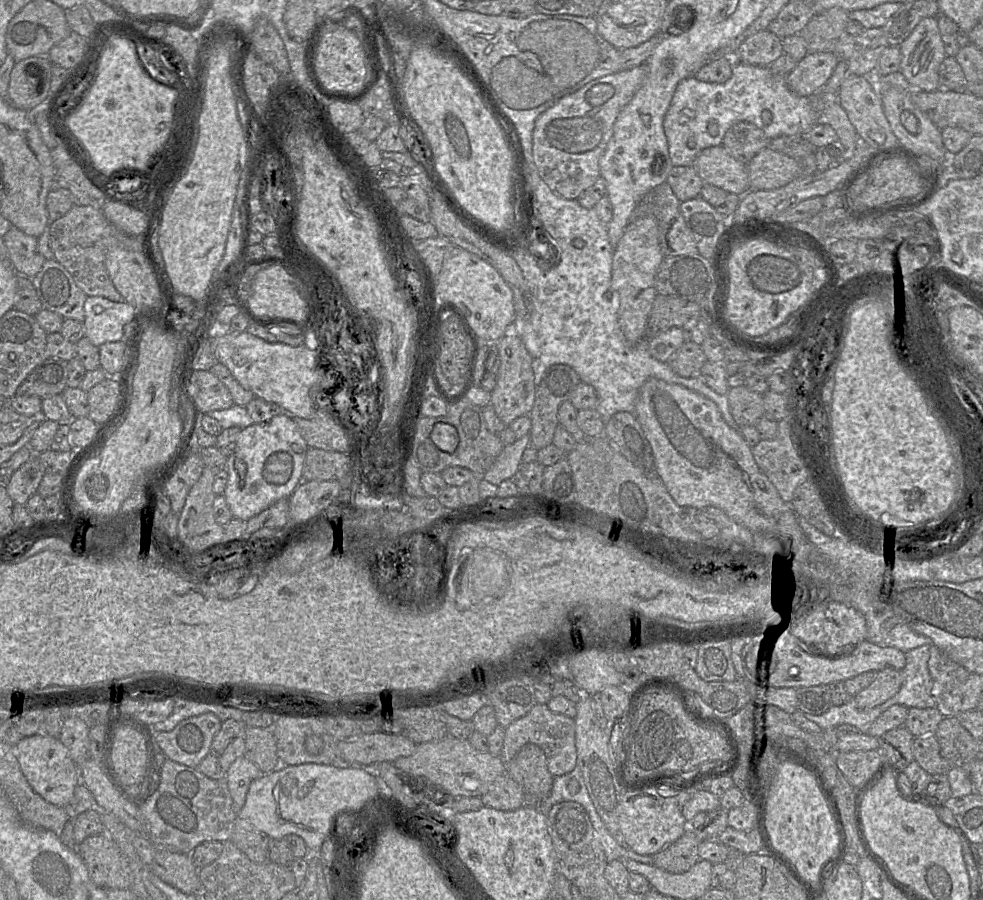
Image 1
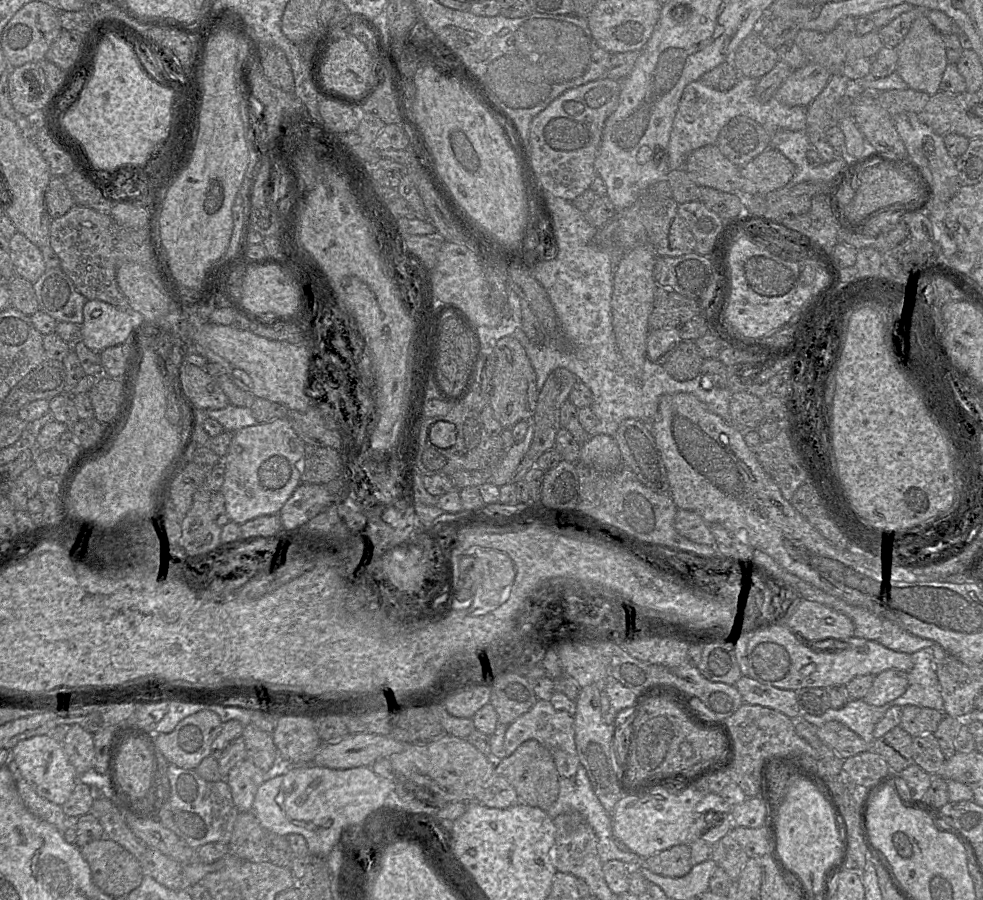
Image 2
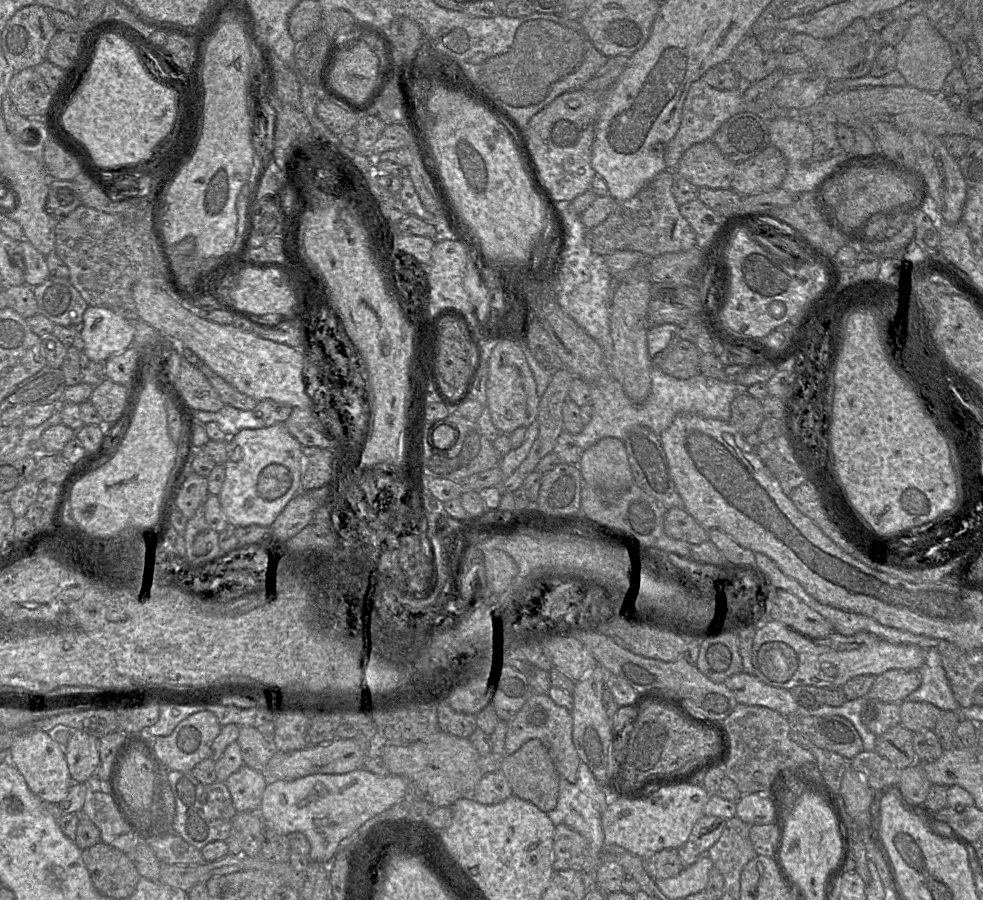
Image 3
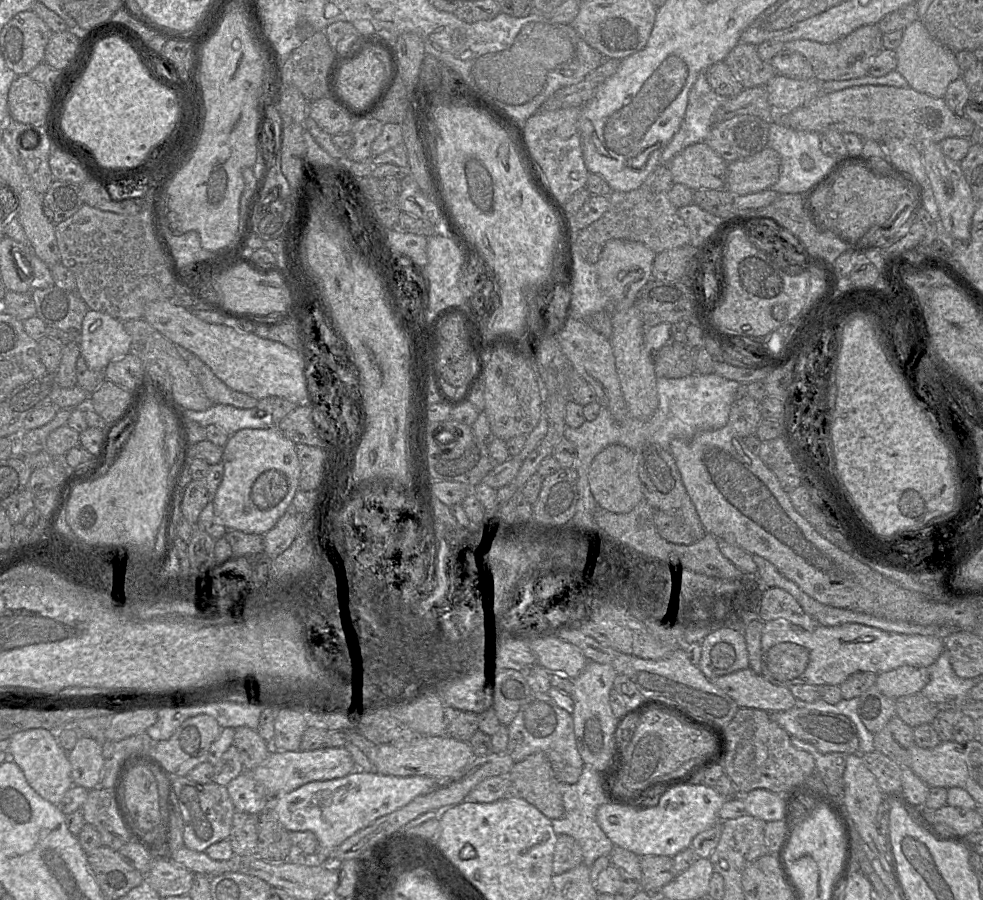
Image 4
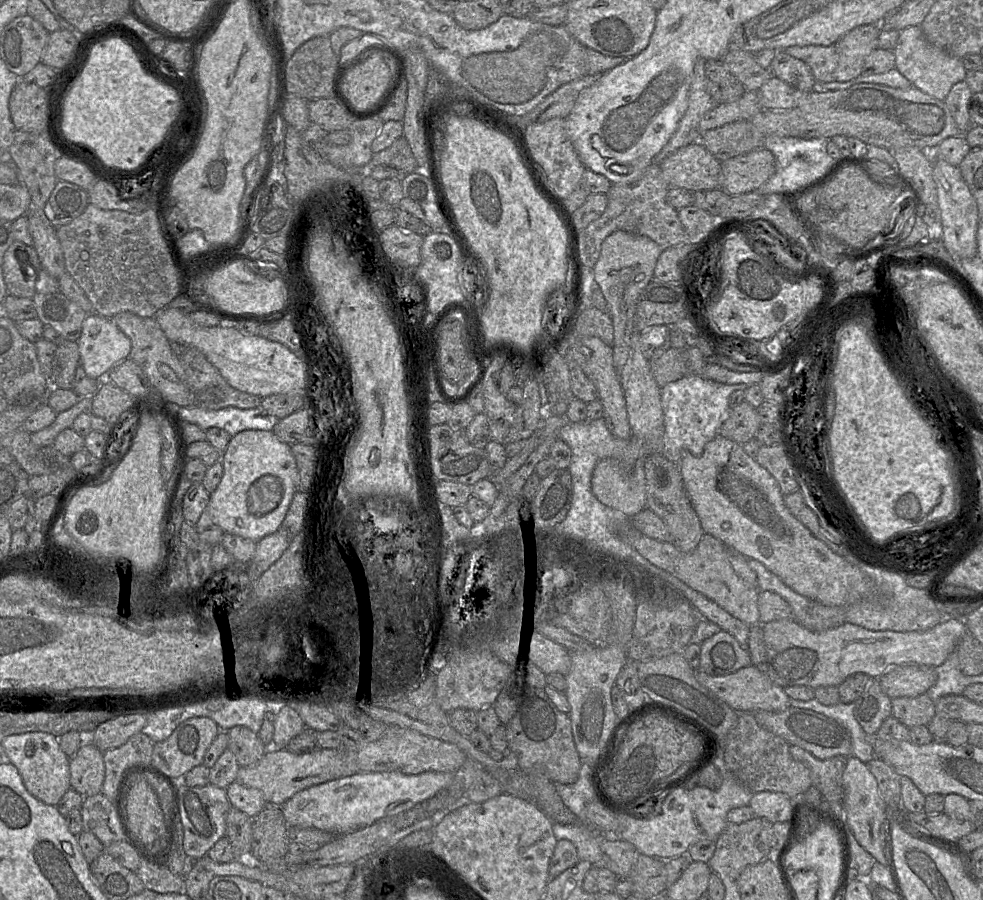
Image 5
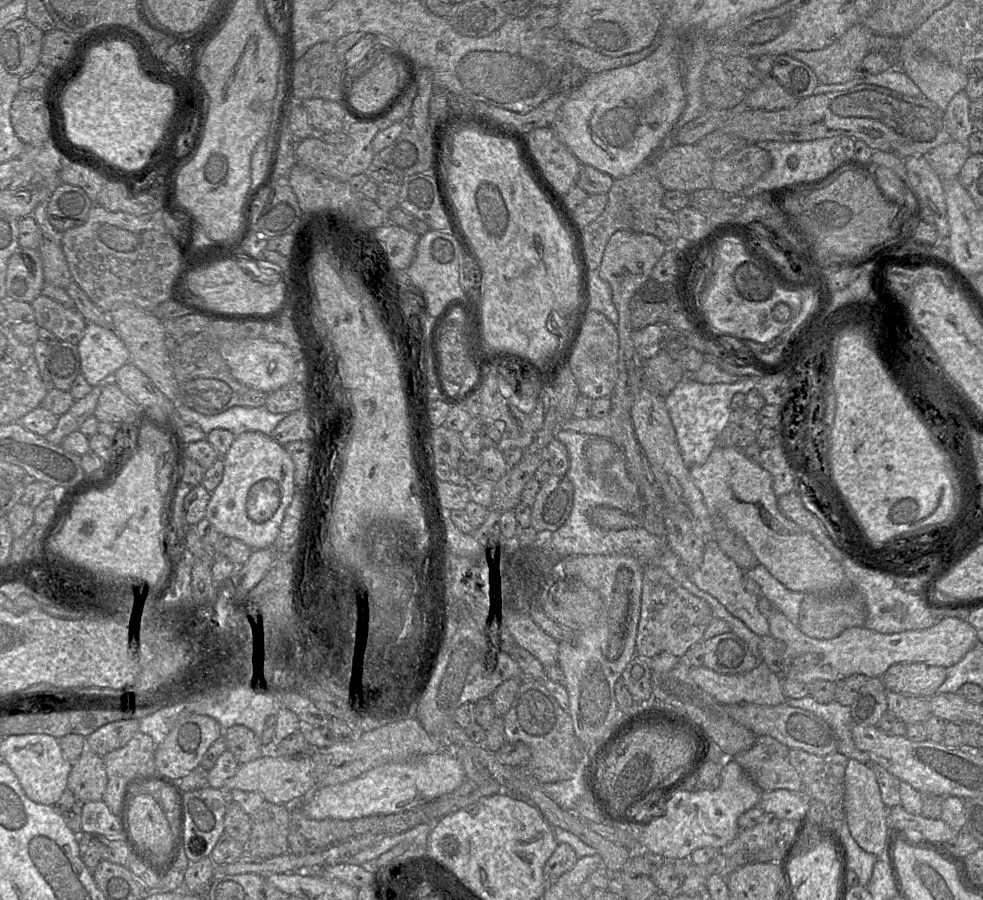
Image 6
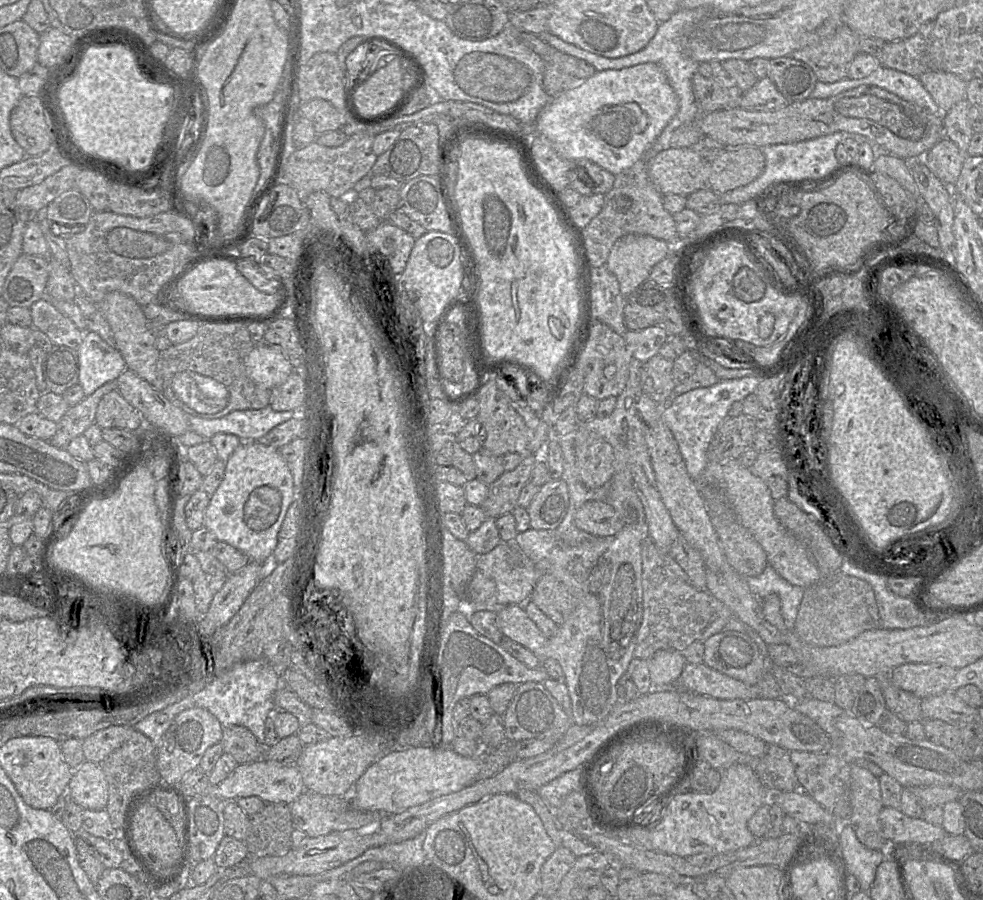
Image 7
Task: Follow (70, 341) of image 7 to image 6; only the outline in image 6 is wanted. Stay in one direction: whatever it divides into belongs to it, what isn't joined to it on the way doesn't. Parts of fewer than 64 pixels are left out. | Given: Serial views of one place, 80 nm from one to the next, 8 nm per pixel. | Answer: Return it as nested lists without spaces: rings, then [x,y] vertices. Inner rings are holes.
[[[39,295],[31,302],[35,322],[52,332],[59,341],[78,345],[84,336],[86,321],[76,308],[66,308],[55,300]]]

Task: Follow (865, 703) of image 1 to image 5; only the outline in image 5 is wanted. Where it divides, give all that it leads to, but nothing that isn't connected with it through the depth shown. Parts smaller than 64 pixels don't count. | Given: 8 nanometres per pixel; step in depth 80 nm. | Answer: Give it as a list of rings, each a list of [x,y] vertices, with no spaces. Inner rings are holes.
[[[919,664],[891,666],[879,678],[882,691],[891,699],[925,694],[937,681],[935,667]]]

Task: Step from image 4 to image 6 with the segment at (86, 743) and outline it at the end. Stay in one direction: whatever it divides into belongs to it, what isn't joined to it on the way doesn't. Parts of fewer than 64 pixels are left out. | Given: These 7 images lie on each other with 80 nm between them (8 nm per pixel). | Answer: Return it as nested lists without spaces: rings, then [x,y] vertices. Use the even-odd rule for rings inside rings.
[[[85,750],[72,764],[67,780],[67,788],[78,802],[103,799],[107,784],[107,774],[102,756]]]

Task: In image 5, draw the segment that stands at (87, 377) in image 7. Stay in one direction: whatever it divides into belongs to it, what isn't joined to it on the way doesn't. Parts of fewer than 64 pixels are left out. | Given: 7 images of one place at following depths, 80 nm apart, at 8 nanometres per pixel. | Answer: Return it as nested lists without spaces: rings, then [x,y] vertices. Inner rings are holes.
[[[88,313],[77,341],[80,364],[88,377],[102,380],[117,364],[129,358],[130,339],[110,318]]]

